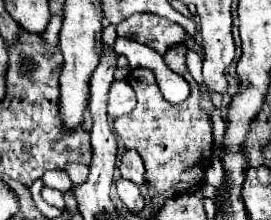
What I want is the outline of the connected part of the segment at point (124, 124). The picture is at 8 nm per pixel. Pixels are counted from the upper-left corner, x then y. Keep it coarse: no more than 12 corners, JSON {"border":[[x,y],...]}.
{"border":[[185,44],[164,55],[188,81],[174,105],[148,91],[114,121],[158,193],[192,191],[212,157],[212,121],[198,105]]}

